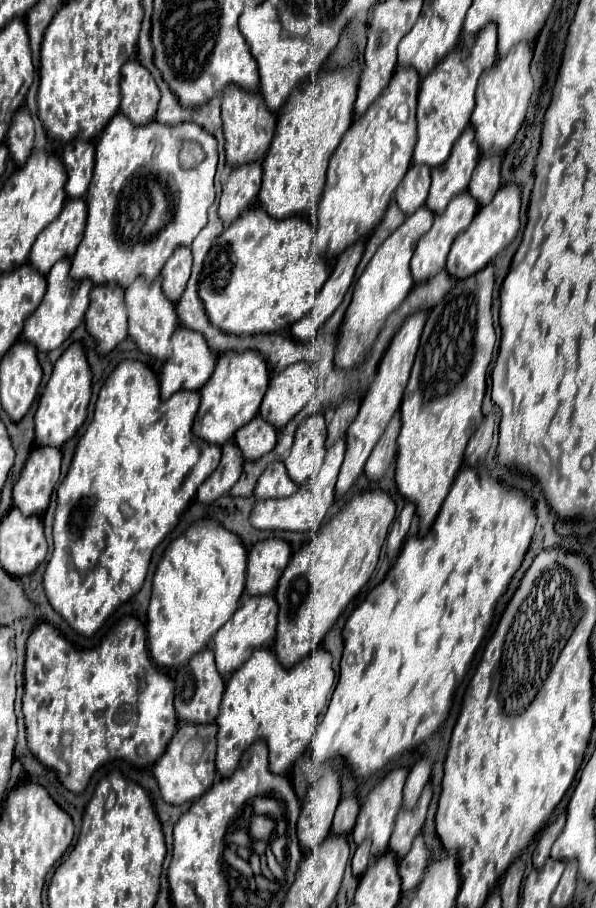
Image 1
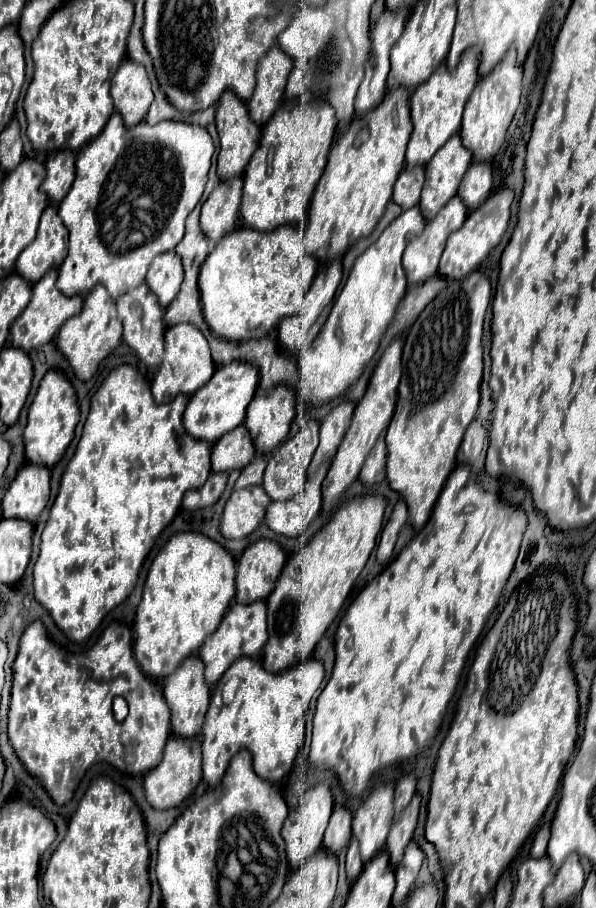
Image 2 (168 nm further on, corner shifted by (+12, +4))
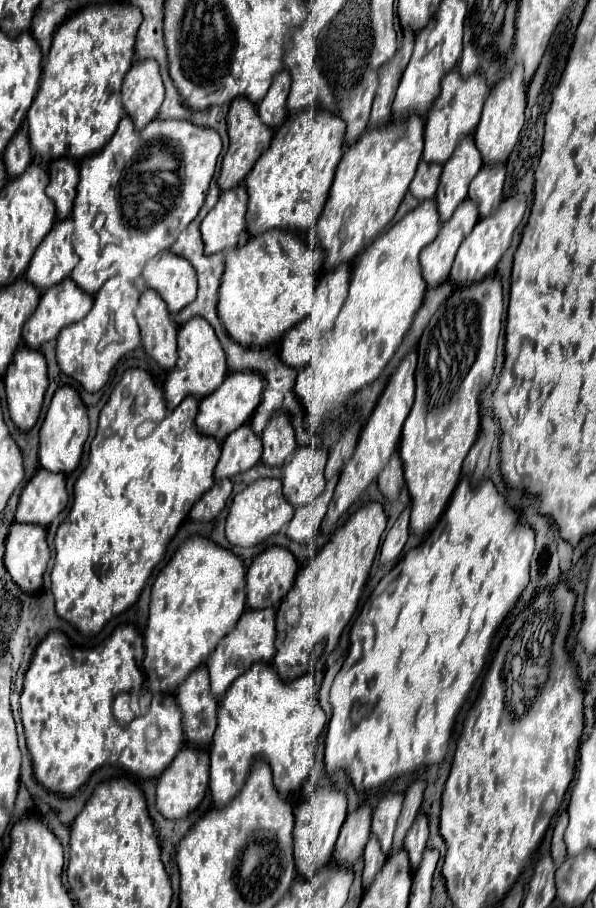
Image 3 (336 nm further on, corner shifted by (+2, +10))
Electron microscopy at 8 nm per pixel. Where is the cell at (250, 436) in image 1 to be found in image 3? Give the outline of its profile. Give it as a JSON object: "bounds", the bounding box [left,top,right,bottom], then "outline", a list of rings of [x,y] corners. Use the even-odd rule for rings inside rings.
{"bounds":[215,424,263,478],"outline":[[[249,424],[239,426],[223,442],[223,454],[215,468],[215,478],[233,478],[253,468],[263,454],[261,438],[251,430]]]}

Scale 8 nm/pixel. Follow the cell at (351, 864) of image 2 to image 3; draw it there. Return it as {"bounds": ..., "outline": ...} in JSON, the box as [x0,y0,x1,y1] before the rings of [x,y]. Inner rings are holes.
{"bounds":[363,834,385,888],"outline":[[[371,834],[369,836],[369,842],[365,846],[365,852],[363,852],[363,860],[365,860],[365,870],[363,870],[363,888],[369,888],[375,874],[381,870],[381,866],[385,864],[385,854],[381,852],[379,848],[379,842],[377,842],[377,836]]]}

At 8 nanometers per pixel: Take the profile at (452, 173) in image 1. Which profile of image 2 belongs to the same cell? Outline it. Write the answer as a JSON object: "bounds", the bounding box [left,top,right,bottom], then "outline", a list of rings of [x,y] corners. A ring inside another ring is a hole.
{"bounds":[421,134,471,220],"outline":[[[459,134],[451,136],[433,160],[427,164],[427,180],[421,194],[421,212],[427,220],[435,218],[437,212],[457,194],[459,182],[471,164],[471,152],[461,144]]]}

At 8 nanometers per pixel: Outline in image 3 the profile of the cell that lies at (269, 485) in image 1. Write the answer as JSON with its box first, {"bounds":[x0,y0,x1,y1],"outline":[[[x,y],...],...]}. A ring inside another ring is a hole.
{"bounds":[227,478,293,546],"outline":[[[263,478],[249,484],[245,490],[235,494],[229,514],[227,514],[227,540],[235,546],[257,546],[267,536],[277,534],[281,526],[285,526],[293,516],[293,508],[285,500],[281,492],[281,482],[277,478]]]}

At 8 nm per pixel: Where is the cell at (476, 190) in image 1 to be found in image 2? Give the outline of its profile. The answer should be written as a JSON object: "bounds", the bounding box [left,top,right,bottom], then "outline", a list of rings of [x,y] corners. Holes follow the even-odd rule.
{"bounds":[457,162,493,212],"outline":[[[473,162],[467,170],[467,176],[463,176],[463,184],[459,186],[457,196],[467,204],[469,212],[477,210],[489,196],[493,184],[491,176],[491,164],[489,162]]]}

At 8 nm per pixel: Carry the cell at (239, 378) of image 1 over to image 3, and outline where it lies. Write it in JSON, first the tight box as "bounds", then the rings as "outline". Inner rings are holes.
{"bounds":[195,370,265,440],"outline":[[[251,370],[229,372],[225,382],[213,394],[209,394],[209,398],[203,398],[199,402],[199,414],[195,418],[197,430],[201,430],[201,434],[211,436],[215,440],[225,440],[227,434],[231,434],[237,426],[249,422],[249,418],[253,416],[255,408],[261,402],[263,386],[265,386],[265,378],[259,372],[251,372]]]}

